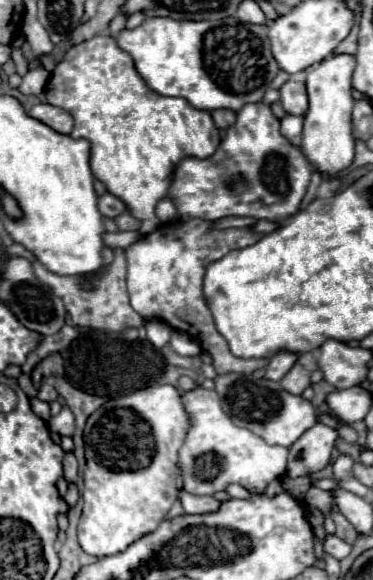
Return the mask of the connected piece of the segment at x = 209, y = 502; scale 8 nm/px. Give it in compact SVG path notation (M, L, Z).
M184 489L180 491L178 499L180 499L186 513L208 513L210 509L218 509L218 505L220 505L220 501L216 501L214 497L192 495L192 493L184 491Z

